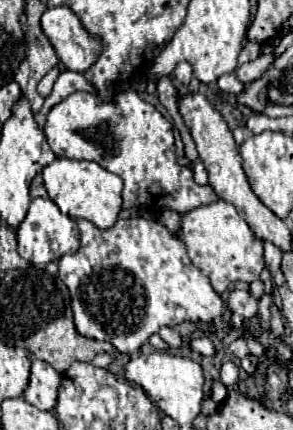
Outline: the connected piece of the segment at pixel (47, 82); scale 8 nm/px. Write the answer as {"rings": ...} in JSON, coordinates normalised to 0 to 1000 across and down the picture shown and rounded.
{"rings":[[[181,156],[140,188],[133,188],[133,198],[126,198],[126,212],[133,212],[133,221],[140,226],[160,226],[167,216],[174,216],[174,207],[181,207],[181,193],[188,193],[188,184],[201,179],[201,170],[208,170],[208,160],[201,156]]]}

